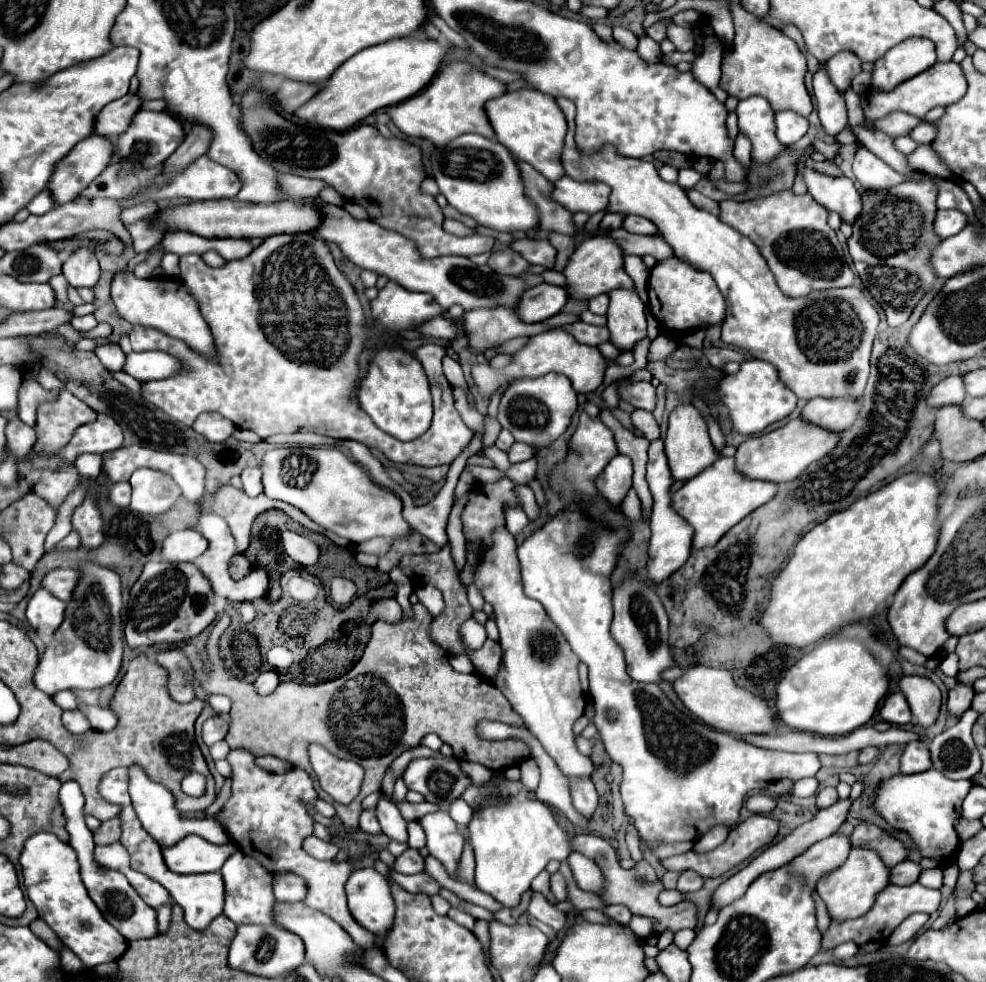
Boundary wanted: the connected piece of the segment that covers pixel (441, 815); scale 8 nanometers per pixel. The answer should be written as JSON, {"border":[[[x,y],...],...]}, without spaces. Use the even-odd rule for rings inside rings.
{"border":[[[445,811],[429,813],[427,817],[421,817],[419,823],[427,835],[429,853],[445,865],[451,877],[455,877],[455,869],[465,843],[463,835],[457,829],[457,823]]]}

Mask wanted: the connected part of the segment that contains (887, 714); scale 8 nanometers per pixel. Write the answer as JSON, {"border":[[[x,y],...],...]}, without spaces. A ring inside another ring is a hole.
{"border":[[[893,691],[883,699],[879,715],[891,725],[905,725],[911,721],[911,709],[901,691]]]}

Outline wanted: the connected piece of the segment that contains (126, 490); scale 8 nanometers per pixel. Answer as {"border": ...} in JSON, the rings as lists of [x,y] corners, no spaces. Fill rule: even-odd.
{"border":[[[113,483],[107,491],[111,505],[115,507],[127,507],[131,501],[131,485],[129,483]]]}

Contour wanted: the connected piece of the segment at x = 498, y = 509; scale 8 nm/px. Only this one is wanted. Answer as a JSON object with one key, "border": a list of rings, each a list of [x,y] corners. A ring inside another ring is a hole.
{"border":[[[501,479],[489,485],[477,485],[469,503],[461,513],[463,531],[469,541],[475,541],[483,533],[491,533],[497,525],[505,523],[503,505],[519,505],[513,495],[513,481]]]}

